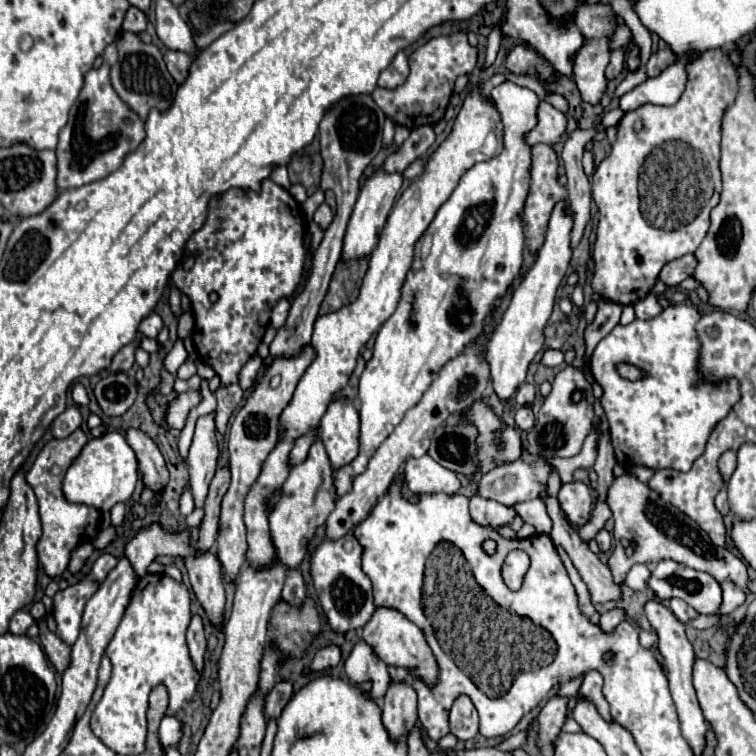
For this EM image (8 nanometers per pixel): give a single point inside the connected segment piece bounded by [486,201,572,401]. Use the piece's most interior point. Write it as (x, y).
(519, 336)

